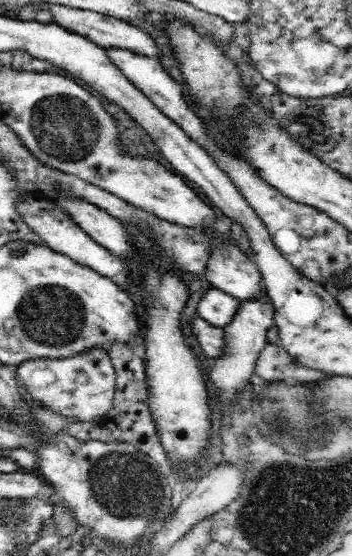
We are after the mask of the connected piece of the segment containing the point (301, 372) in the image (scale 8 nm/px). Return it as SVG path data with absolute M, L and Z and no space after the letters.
M268 342L261 350L254 373L261 376L265 382L279 380L288 386L293 386L295 382L319 382L333 376L295 363L279 343L273 342Z

